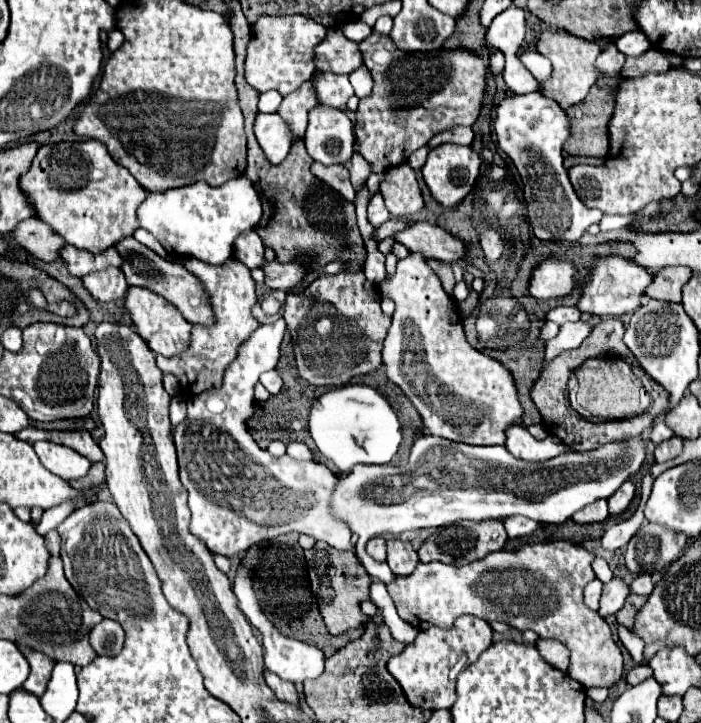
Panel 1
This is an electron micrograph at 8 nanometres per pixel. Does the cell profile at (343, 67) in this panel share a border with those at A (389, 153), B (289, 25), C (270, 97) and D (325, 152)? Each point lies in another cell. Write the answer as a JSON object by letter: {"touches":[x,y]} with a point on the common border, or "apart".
{"A":{"touches":[360,53]},"B":{"touches":[315,48]},"C":"apart","D":"apart"}

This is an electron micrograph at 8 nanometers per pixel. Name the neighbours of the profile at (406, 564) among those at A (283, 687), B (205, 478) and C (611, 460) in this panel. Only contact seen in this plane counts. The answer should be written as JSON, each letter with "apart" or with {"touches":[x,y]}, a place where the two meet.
{"A":"apart","B":"apart","C":{"touches":[390,568]}}

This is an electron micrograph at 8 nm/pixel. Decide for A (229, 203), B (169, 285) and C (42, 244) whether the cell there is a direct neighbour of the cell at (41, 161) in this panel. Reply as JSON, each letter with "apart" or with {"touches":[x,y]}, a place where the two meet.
{"A":{"touches":[138,208]},"B":{"touches":[122,238]},"C":{"touches":[51,228]}}

